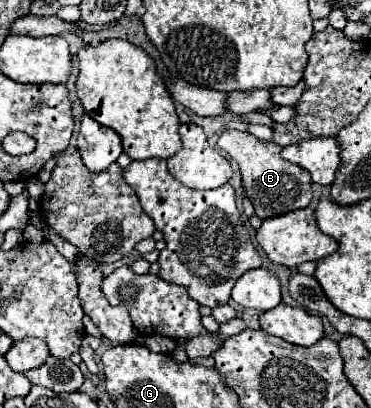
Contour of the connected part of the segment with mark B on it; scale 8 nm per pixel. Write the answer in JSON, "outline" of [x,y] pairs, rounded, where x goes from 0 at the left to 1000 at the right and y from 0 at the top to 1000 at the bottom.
{"outline":[[[601,321],[585,360],[617,375],[655,429],[655,463],[687,507],[687,527],[725,537],[779,517],[822,512],[838,493],[838,434],[806,404],[790,404],[757,385],[757,360],[736,346],[698,346],[666,321]]]}

